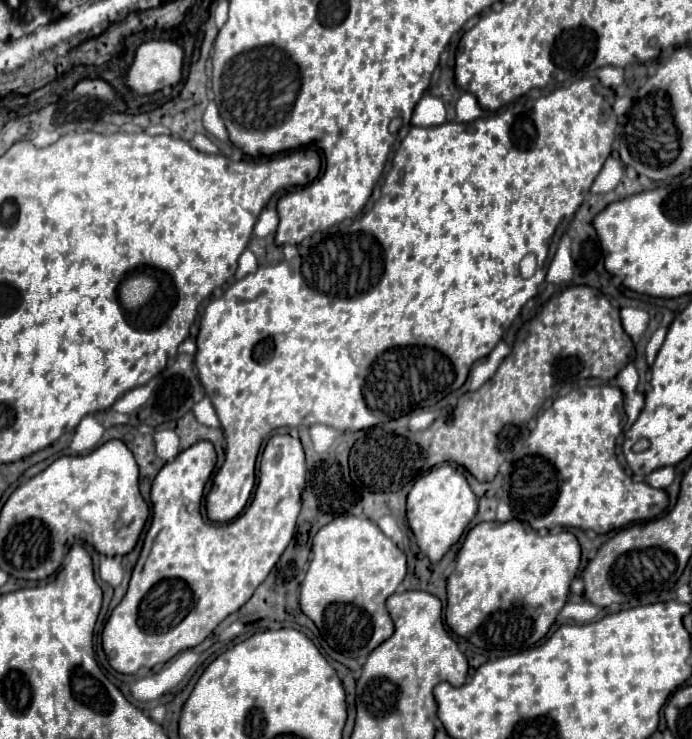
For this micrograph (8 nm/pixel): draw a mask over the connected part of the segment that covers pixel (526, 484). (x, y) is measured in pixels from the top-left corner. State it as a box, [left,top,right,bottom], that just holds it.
[511,386,669,534]

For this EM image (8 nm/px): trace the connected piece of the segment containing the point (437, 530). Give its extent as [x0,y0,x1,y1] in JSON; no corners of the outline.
[407,464,477,564]

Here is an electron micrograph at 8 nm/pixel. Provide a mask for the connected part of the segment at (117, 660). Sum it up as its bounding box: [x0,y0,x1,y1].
[103,434,305,674]

